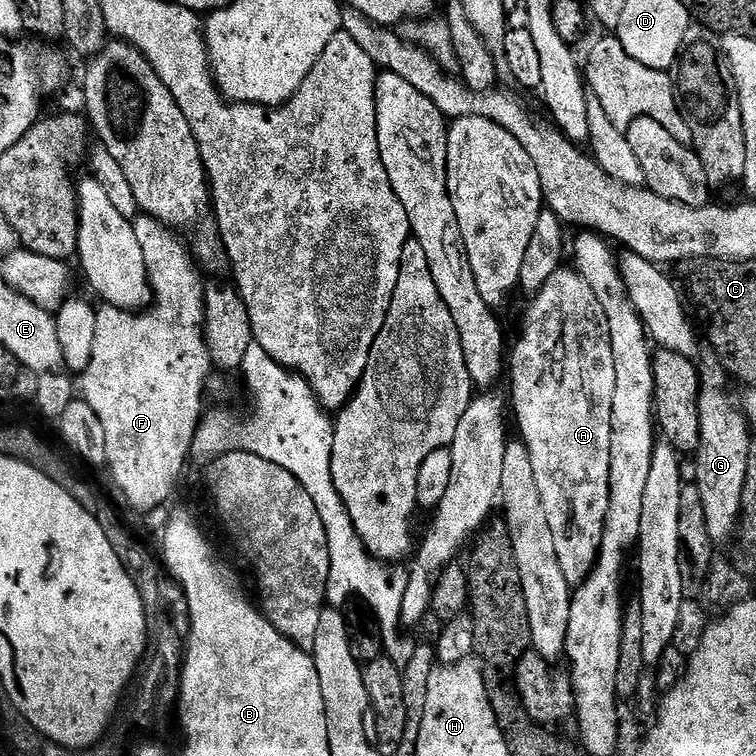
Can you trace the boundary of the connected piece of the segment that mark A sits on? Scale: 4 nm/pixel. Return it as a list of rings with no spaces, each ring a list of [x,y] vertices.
[[[568,266],[550,274],[550,282],[531,300],[532,305],[524,312],[520,337],[510,348],[510,408],[516,411],[519,439],[523,440],[526,450],[530,450],[534,462],[534,478],[554,533],[558,564],[562,566],[562,574],[566,574],[568,585],[579,586],[596,566],[610,506],[610,418],[616,381],[610,326],[602,302],[598,302],[598,294],[590,290],[590,282]]]

